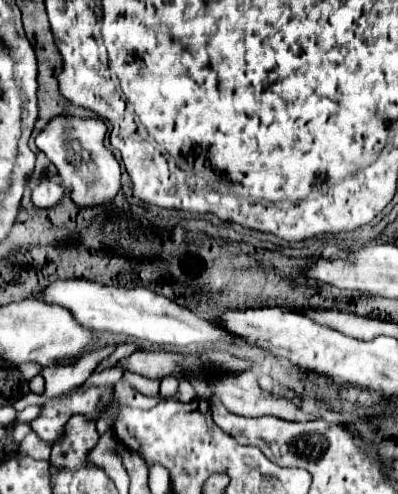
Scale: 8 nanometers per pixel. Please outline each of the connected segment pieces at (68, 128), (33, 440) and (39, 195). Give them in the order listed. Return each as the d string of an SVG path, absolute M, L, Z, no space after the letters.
M57 116L53 118L43 132L35 138L35 144L45 156L55 164L61 184L69 192L71 200L79 208L91 208L99 206L111 198L121 188L121 166L103 146L107 126L101 120L95 118L75 118L75 116Z
M31 432L31 434L19 444L19 450L23 450L27 456L33 456L33 458L49 458L51 446L47 446L45 440L37 438L35 432Z
M41 180L33 190L33 204L39 208L53 208L61 202L65 196L65 190L61 184L55 184L51 180Z

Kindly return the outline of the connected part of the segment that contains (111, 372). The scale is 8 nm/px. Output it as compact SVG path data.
M113 366L113 368L107 368L107 370L99 372L99 374L97 372L91 374L81 388L89 388L89 386L113 386L115 382L121 380L121 376L123 376L123 370Z

